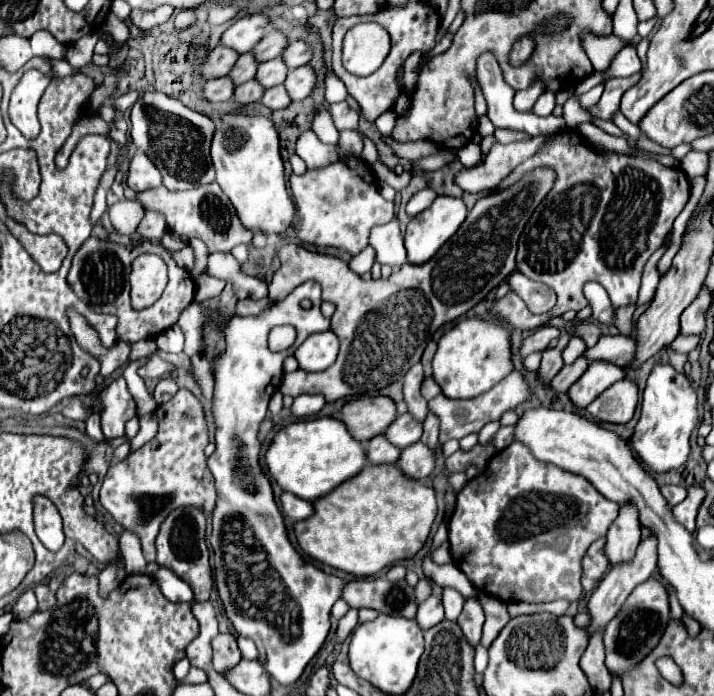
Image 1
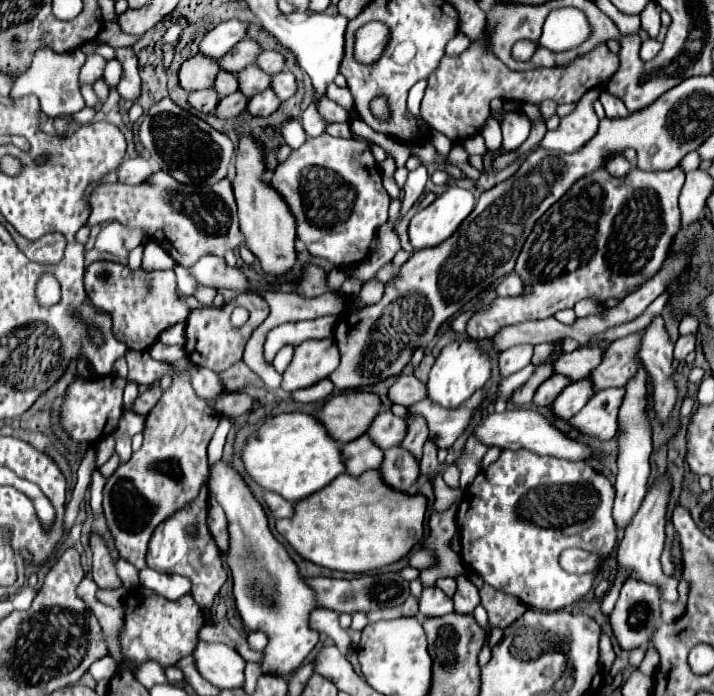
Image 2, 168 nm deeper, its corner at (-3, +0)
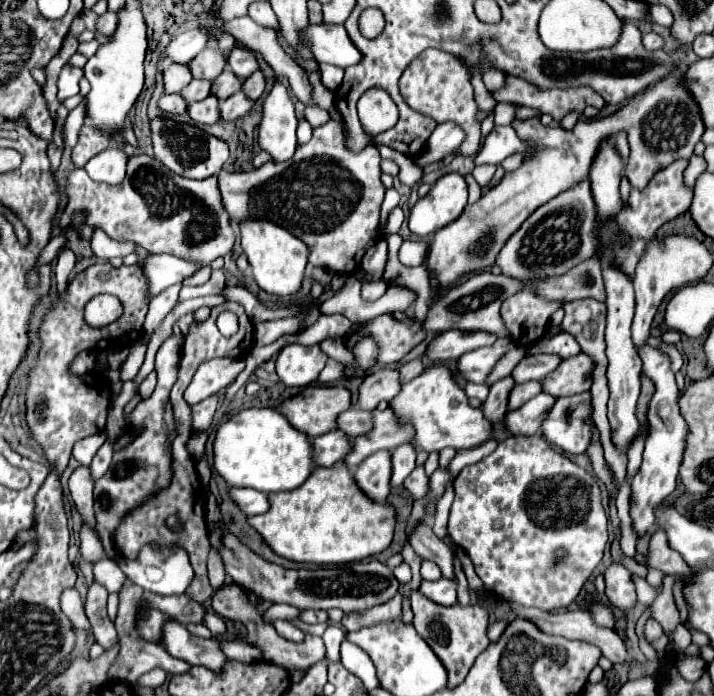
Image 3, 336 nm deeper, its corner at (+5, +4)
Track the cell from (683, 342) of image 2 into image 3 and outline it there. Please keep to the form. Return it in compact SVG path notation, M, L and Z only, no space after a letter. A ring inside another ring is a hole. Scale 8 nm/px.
M640 347L638 355L644 363L644 373L654 381L656 385L656 393L650 401L648 407L648 437L646 437L646 447L644 447L644 455L642 455L642 465L638 469L638 473L632 479L632 521L634 521L634 531L636 533L644 533L648 531L648 527L654 525L654 507L660 505L676 487L676 477L678 477L678 469L682 463L682 455L686 449L686 435L688 435L688 425L684 421L684 417L680 415L678 409L678 397L680 391L676 387L674 381L674 373L670 369L670 359L668 355L660 353L654 347Z

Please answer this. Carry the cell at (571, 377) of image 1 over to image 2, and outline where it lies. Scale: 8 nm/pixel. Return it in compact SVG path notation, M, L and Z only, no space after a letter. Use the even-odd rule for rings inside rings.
M554 373L550 379L546 379L546 381L540 385L540 391L536 391L534 405L538 405L538 407L552 405L554 399L560 395L560 391L562 391L568 383L570 383L570 379L568 379L566 375Z

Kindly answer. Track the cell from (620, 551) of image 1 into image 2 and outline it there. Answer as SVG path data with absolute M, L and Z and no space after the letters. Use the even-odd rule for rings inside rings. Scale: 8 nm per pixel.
M640 369L632 383L626 385L626 399L620 409L620 429L618 429L618 475L616 475L616 499L614 499L614 523L616 527L624 529L632 523L634 515L640 509L642 499L646 497L646 483L650 475L650 453L652 453L652 439L650 439L650 423L646 417L646 373Z

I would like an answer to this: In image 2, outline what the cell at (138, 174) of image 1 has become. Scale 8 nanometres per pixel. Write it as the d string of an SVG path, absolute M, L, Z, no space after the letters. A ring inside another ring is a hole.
M134 157L134 159L122 161L118 169L118 181L126 185L142 185L152 177L152 173L154 173L154 167L148 159Z

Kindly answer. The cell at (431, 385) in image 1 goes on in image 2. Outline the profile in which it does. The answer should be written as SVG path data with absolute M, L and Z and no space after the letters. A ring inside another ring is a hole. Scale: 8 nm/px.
M400 375L398 381L390 387L388 397L392 403L400 403L400 405L414 405L422 399L426 399L426 383L422 383L420 379L416 379L414 375Z

